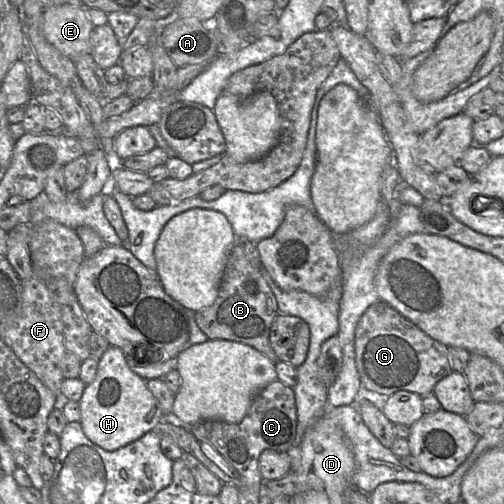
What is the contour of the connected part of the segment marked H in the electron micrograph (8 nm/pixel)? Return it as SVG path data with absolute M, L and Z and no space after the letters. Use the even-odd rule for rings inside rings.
M111 345L99 359L96 377L86 385L79 405L84 434L107 451L117 450L157 429L164 415L146 380L130 369L122 349Z

